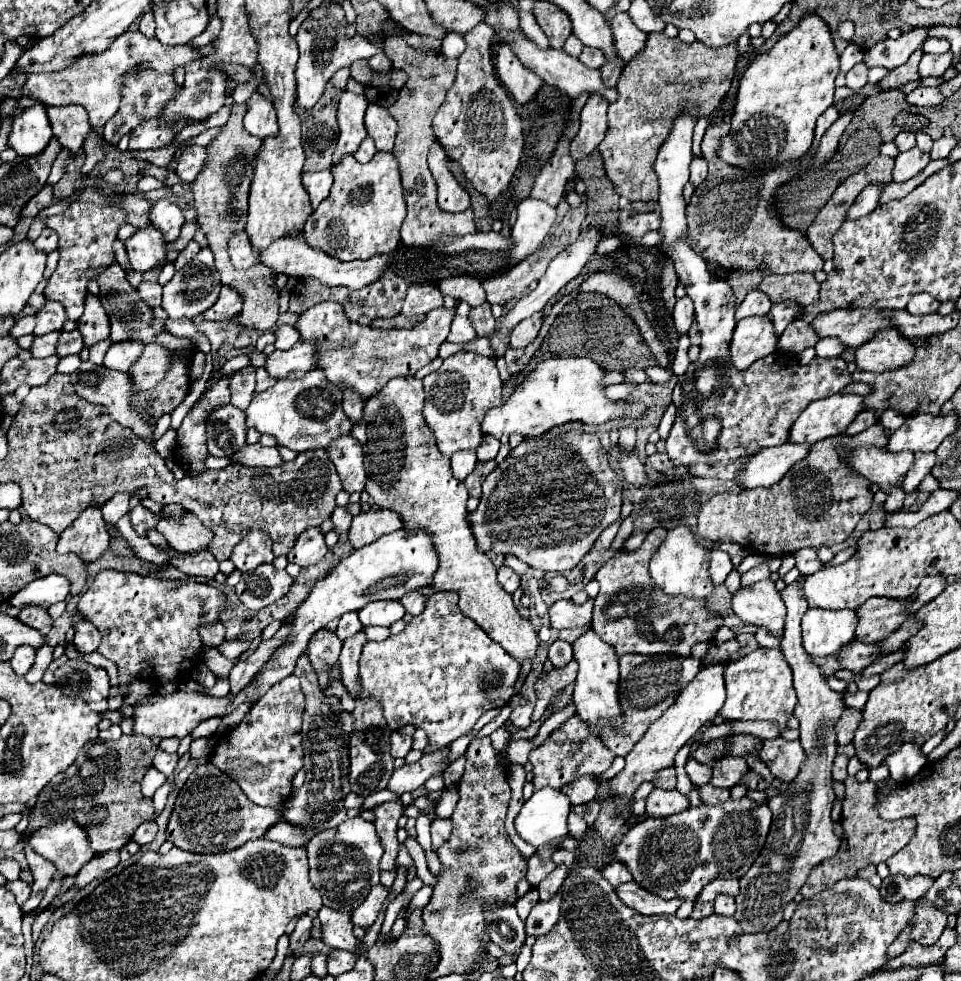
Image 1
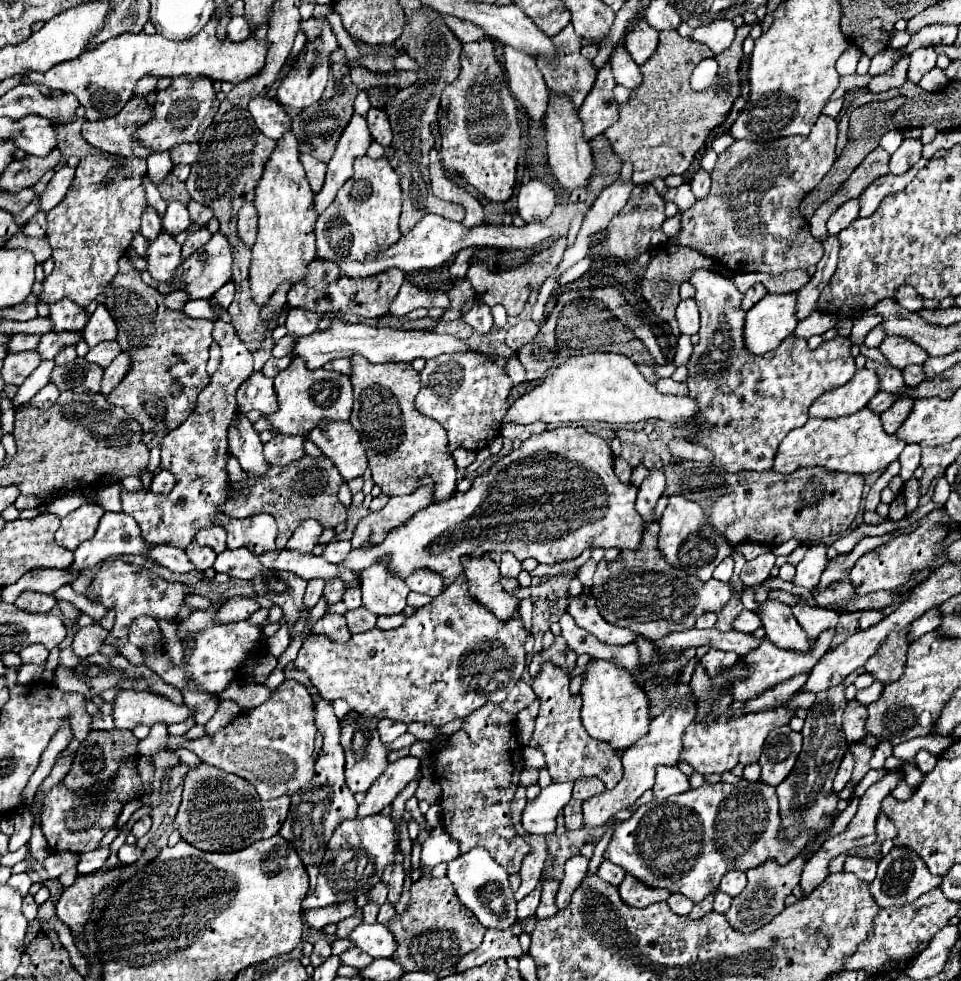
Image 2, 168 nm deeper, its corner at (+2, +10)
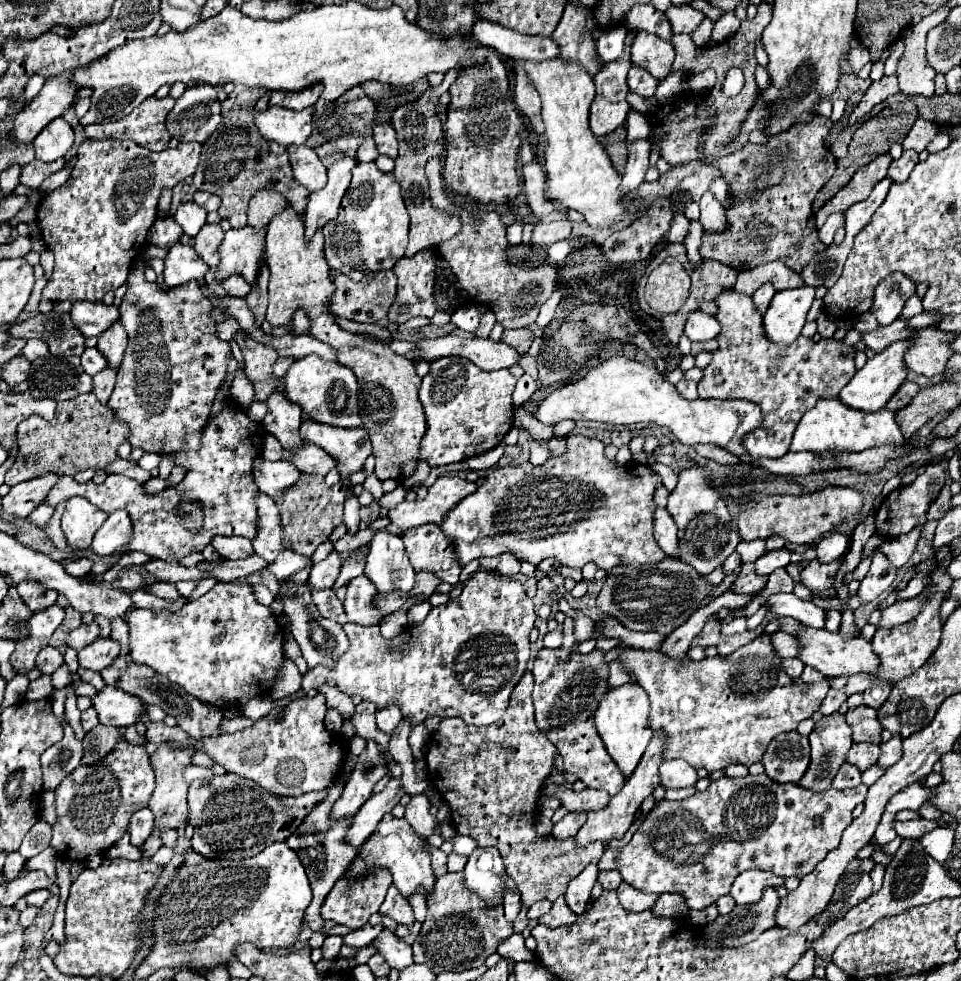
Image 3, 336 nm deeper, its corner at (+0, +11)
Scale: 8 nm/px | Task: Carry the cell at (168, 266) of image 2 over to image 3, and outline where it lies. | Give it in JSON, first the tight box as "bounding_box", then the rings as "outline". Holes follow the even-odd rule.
{"bounding_box":[164,245,210,287],"outline":[[[172,245],[168,251],[168,257],[164,259],[164,281],[168,287],[178,287],[192,279],[202,279],[210,267],[198,257],[198,253],[188,245]]]}

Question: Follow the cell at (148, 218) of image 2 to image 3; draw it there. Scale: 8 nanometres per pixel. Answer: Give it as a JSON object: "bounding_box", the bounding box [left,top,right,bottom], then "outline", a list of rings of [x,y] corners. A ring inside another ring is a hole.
{"bounding_box":[148,217,182,247],"outline":[[[166,217],[166,219],[156,219],[154,227],[150,229],[148,241],[156,247],[170,247],[178,243],[180,237],[182,237],[182,227],[172,217]]]}

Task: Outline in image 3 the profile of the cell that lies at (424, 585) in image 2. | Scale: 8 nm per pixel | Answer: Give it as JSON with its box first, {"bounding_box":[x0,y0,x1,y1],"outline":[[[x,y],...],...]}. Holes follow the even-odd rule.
{"bounding_box":[402,523,462,585],"outline":[[[436,523],[410,529],[402,539],[416,571],[428,569],[450,585],[458,583],[462,565],[458,565],[458,557],[454,557],[454,545],[450,545],[450,537],[446,537]]]}

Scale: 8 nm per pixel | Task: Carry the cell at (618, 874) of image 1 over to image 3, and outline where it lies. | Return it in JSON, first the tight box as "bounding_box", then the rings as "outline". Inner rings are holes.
{"bounding_box":[598,871,622,891],"outline":[[[600,871],[598,883],[602,885],[604,891],[608,891],[608,889],[618,889],[618,885],[622,883],[622,877],[620,877],[620,873],[614,873],[614,871]]]}

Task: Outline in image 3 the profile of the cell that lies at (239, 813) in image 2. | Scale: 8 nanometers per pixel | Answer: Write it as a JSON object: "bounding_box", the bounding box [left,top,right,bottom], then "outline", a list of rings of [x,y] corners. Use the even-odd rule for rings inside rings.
{"bounding_box":[188,773,326,859],"outline":[[[234,773],[216,775],[210,781],[192,781],[188,789],[188,823],[194,825],[192,847],[206,859],[252,857],[274,841],[286,841],[324,799],[326,789],[300,797],[274,797],[254,781]]]}

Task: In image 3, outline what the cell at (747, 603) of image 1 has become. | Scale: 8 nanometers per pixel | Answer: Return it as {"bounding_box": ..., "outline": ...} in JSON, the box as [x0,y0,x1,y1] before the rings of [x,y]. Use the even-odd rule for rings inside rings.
{"bounding_box":[796,627,878,677],"outline":[[[802,627],[802,631],[796,635],[800,645],[802,645],[802,653],[800,653],[800,661],[804,665],[810,665],[814,669],[818,669],[820,673],[824,673],[826,677],[850,677],[856,673],[864,673],[864,675],[878,675],[878,655],[872,653],[872,645],[870,641],[856,637],[856,639],[842,639],[838,637],[840,633],[828,633],[826,629],[812,629],[812,627]]]}

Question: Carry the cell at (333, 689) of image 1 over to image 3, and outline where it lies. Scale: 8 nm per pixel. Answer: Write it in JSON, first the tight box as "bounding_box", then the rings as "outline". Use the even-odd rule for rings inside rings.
{"bounding_box":[302,571,534,725],"outline":[[[490,571],[474,573],[460,597],[448,601],[446,605],[434,607],[424,623],[418,627],[408,627],[394,639],[384,639],[380,629],[346,623],[344,631],[350,639],[350,649],[336,663],[334,669],[318,665],[308,671],[302,681],[302,689],[316,689],[332,679],[336,687],[346,695],[360,695],[384,709],[388,703],[396,703],[404,715],[412,715],[412,723],[422,723],[426,717],[462,717],[468,725],[490,725],[502,717],[508,707],[510,693],[514,685],[526,671],[530,657],[530,631],[534,629],[534,605],[528,599],[520,581],[502,577]]]}

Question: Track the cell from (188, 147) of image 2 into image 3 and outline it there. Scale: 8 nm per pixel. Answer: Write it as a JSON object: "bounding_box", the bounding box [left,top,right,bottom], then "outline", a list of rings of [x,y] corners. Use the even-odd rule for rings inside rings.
{"bounding_box":[38,141,200,301],"outline":[[[82,141],[78,147],[78,163],[70,179],[44,195],[38,205],[38,227],[46,247],[54,253],[54,273],[42,295],[50,301],[102,301],[108,291],[116,291],[128,277],[134,257],[146,247],[146,237],[156,221],[156,205],[162,189],[172,189],[196,171],[200,159],[200,143],[180,143],[176,149],[148,151],[134,141]]]}

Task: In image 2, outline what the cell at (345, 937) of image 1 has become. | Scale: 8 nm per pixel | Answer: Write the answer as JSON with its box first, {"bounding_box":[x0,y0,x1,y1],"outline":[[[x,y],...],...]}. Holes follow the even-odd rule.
{"bounding_box":[348,924,396,958],"outline":[[[360,924],[348,934],[348,940],[372,958],[392,958],[396,950],[394,936],[384,924]]]}

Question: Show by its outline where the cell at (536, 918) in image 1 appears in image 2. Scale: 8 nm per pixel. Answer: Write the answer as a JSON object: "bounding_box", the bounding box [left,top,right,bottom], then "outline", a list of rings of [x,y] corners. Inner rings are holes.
{"bounding_box":[556,856,588,908],"outline":[[[572,856],[568,858],[568,862],[564,864],[564,878],[560,882],[560,890],[556,894],[556,906],[564,908],[570,904],[570,896],[574,892],[574,888],[582,882],[584,874],[588,872],[588,858],[586,856]]]}

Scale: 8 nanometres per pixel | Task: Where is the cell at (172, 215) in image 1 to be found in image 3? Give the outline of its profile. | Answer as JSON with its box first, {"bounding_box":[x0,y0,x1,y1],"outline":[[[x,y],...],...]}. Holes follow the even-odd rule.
{"bounding_box":[174,201,208,237],"outline":[[[192,201],[192,203],[182,203],[178,207],[178,211],[174,215],[174,221],[184,229],[186,235],[194,237],[206,225],[206,215],[208,215],[206,209]]]}

